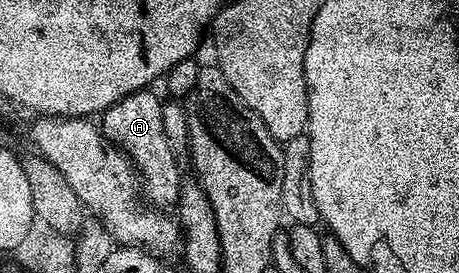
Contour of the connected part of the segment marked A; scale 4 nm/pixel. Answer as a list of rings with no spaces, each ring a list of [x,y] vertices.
[[[142,90],[115,102],[99,116],[99,127],[105,139],[128,156],[137,169],[144,199],[157,210],[168,209],[165,208],[168,204],[173,206],[180,201],[183,183],[181,170],[177,166],[179,158],[171,150],[171,144],[167,142],[167,134],[163,130],[162,103],[162,97],[157,97],[153,90]]]

